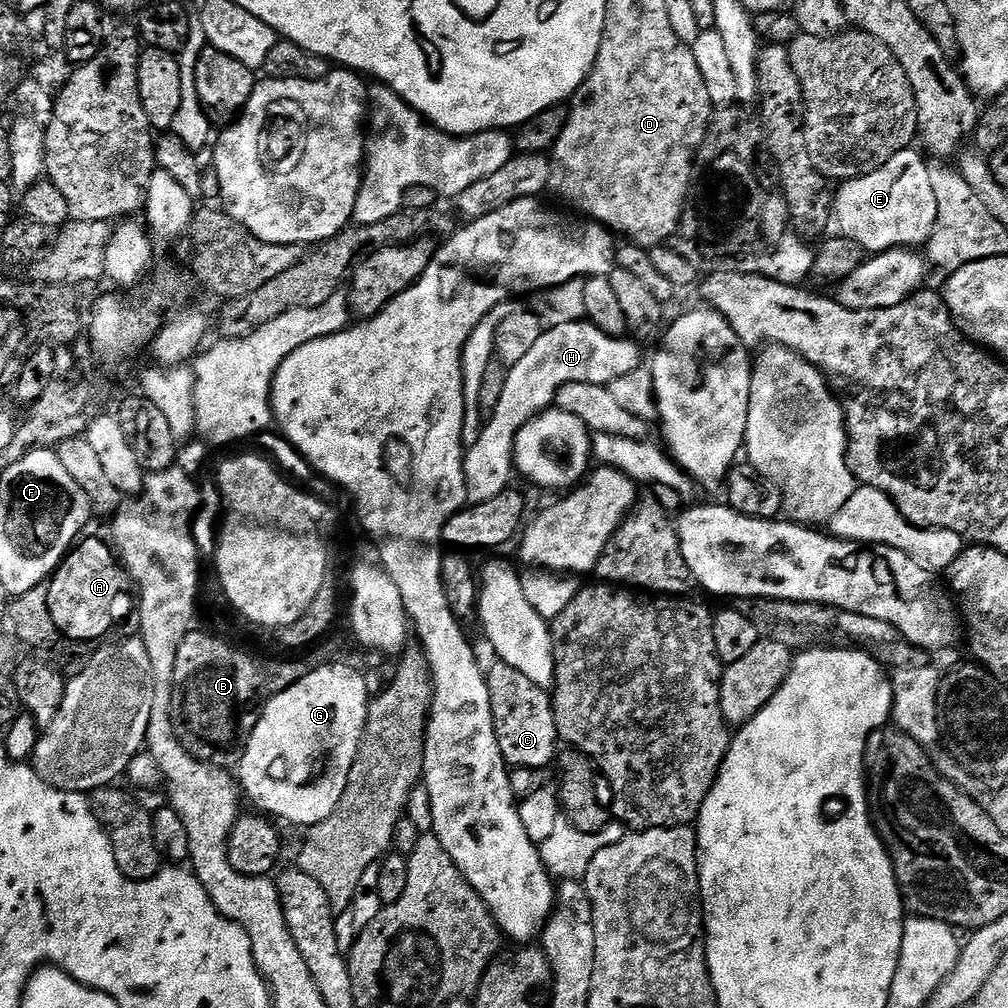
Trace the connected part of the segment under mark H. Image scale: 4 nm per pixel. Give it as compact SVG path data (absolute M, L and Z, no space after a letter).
M575 320L562 326L551 326L541 331L538 342L526 353L522 362L508 368L506 386L494 414L483 421L478 442L464 453L464 480L468 484L468 504L487 502L498 494L509 491L514 477L516 435L526 422L540 412L553 407L558 390L566 382L590 382L608 385L622 374L641 367L641 345L632 338L621 338L598 330L598 326Z

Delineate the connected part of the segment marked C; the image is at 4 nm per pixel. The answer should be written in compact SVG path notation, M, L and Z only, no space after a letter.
M503 662L486 672L488 689L492 699L494 726L498 734L498 746L505 761L512 768L547 769L548 763L558 756L558 737L555 728L555 712L552 709L553 697L545 689L539 688L522 670Z

